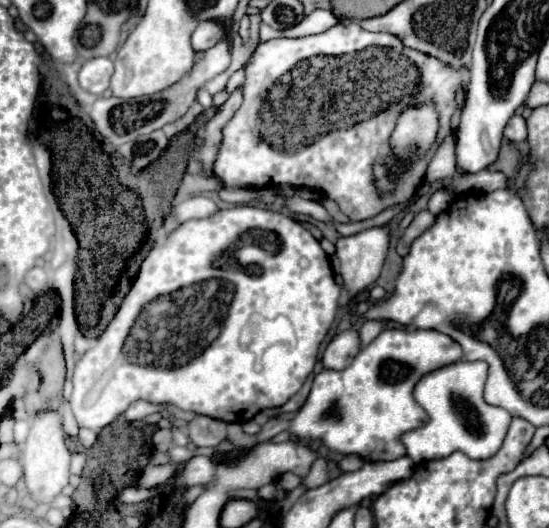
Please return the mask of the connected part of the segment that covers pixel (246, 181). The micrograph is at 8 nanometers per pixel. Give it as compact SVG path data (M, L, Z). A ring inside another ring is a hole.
M339 22L321 34L257 42L249 62L245 64L243 104L223 130L221 150L215 162L215 176L225 188L275 188L279 184L291 184L297 188L307 186L337 202L341 212L351 222L373 218L393 204L407 202L415 194L415 188L423 182L425 168L431 160L431 156L425 156L423 160L417 160L411 166L401 166L399 170L397 162L389 158L387 140L399 112L403 112L403 108L433 100L441 122L435 142L437 148L439 142L449 134L449 120L455 110L455 90L457 86L467 88L467 80L469 68L459 68L459 72L455 72L453 68L439 64L439 60L433 56L423 56L421 52L403 46L399 38L387 32L363 30L357 22ZM269 144L311 146L297 152L277 152ZM375 162L383 162L389 166L391 174L397 176L397 190L387 198L381 198L373 184L371 168Z

